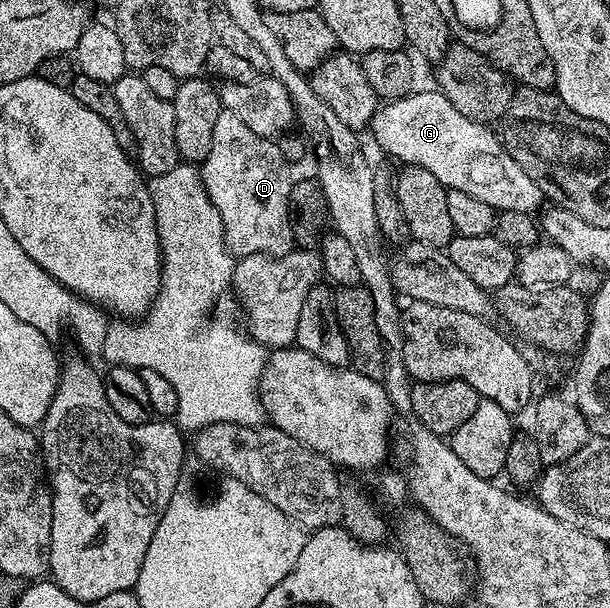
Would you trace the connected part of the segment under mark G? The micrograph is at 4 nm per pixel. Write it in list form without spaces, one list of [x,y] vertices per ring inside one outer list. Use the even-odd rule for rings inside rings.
[[[437,88],[419,92],[415,90],[404,98],[384,103],[375,112],[369,125],[369,132],[372,132],[374,140],[389,155],[401,160],[399,162],[404,165],[415,164],[429,170],[429,174],[433,174],[448,191],[455,189],[463,194],[470,194],[496,212],[517,210],[518,213],[536,213],[536,209],[545,202],[539,184],[513,161],[512,156],[505,150],[502,139],[491,131],[493,130],[488,125],[466,118]]]

